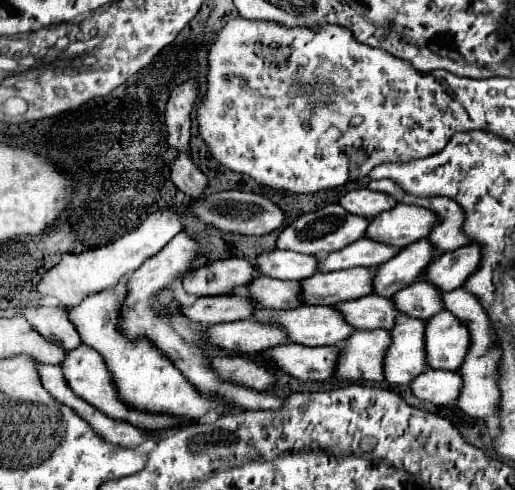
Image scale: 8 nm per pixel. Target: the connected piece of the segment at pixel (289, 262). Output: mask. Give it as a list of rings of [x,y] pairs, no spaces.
[[[265,251],[259,253],[255,259],[255,269],[259,275],[271,275],[271,273],[309,273],[307,277],[317,273],[317,257],[311,255],[299,255],[293,251]]]

